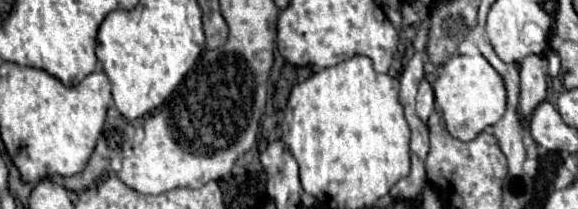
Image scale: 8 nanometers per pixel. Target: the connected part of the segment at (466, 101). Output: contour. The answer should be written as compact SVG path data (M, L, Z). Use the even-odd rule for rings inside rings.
M454 55L442 67L434 83L436 105L440 105L446 129L460 141L472 141L486 127L500 121L506 111L506 89L502 77L482 55Z

